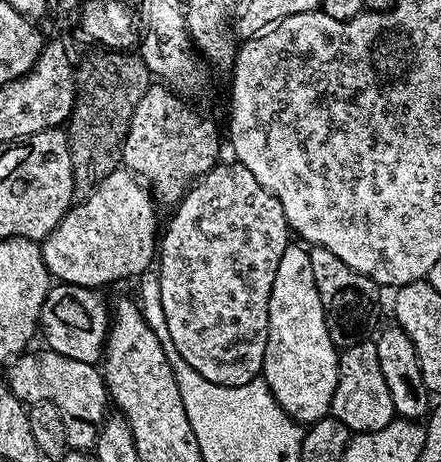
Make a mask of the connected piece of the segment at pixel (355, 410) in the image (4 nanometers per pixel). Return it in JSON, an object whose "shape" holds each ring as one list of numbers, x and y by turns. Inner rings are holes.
{"shape":[[363,341,345,348,338,356,336,393,332,393,330,415,340,420,352,433,384,429,395,419,392,397,380,370,380,360,373,341]]}

